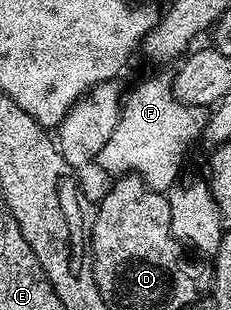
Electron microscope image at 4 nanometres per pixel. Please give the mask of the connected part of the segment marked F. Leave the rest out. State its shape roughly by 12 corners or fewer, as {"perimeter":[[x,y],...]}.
{"perimeter":[[165,80],[129,89],[97,163],[154,192],[179,183],[201,107]]}

